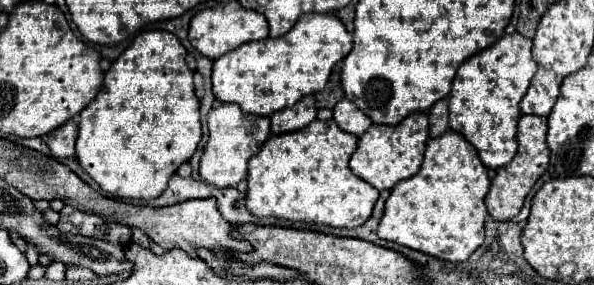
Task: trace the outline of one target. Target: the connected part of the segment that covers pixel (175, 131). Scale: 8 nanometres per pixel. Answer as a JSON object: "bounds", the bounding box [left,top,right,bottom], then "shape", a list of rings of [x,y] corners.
{"bounds":[76,31,202,199],"shape":[[[142,31],[140,35],[136,35],[136,39],[132,41],[132,45],[116,59],[116,63],[110,67],[110,71],[106,73],[104,79],[104,87],[98,95],[98,99],[94,103],[90,103],[82,113],[80,113],[80,129],[78,129],[78,141],[76,141],[76,157],[82,165],[82,169],[112,197],[118,199],[154,199],[158,195],[162,195],[162,191],[166,189],[170,177],[178,171],[178,167],[188,161],[194,151],[198,149],[198,143],[202,139],[202,125],[200,125],[200,103],[194,95],[194,83],[192,83],[192,75],[194,71],[186,65],[186,49],[184,45],[178,41],[176,35],[168,33],[168,31]]]}

